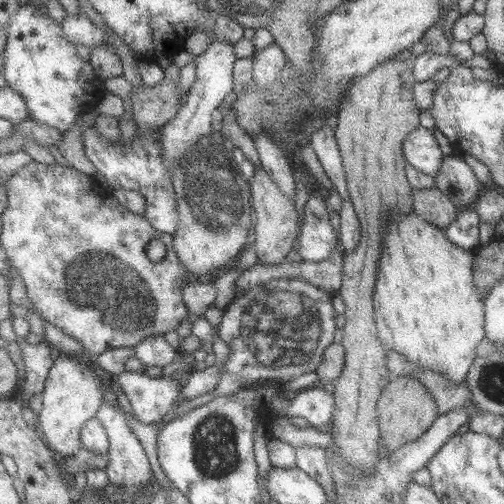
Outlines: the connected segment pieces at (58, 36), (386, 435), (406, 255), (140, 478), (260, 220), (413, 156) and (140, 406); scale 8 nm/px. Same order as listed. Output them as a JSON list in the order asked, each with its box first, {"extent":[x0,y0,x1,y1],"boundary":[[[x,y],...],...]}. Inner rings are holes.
[{"extent":[3,4,107,134],"boundary":[[[32,4],[21,7],[12,20],[3,72],[8,86],[27,100],[28,118],[53,126],[63,134],[107,94],[105,80],[98,76],[91,60],[83,60],[77,54],[77,45],[65,37],[62,26],[43,16],[39,7]]]},{"extent":[380,375,441,453],"boundary":[[[418,375],[393,379],[381,395],[380,433],[381,441],[385,448],[393,453],[405,447],[405,444],[421,439],[440,418],[441,412],[437,408],[436,398],[431,394]]]},{"extent":[374,210,487,384],"boundary":[[[415,210],[407,216],[393,216],[381,247],[379,274],[374,294],[376,320],[380,339],[387,350],[403,354],[418,368],[435,370],[443,374],[453,384],[461,384],[468,379],[471,367],[477,358],[477,346],[487,337],[486,304],[475,287],[473,280],[473,256],[475,251],[454,244],[446,234],[446,229],[431,224]]]},{"extent":[96,402,156,503],"boundary":[[[108,402],[103,403],[96,417],[101,420],[103,427],[107,430],[111,444],[108,454],[110,464],[107,466],[106,474],[117,492],[123,493],[125,501],[134,503],[136,499],[141,497],[145,488],[153,486],[152,479],[156,479],[149,456],[145,451],[144,445],[132,430],[128,414],[123,412],[118,402],[115,405]]]},{"extent":[251,166,299,264],"boundary":[[[262,166],[256,170],[255,178],[251,180],[252,203],[255,212],[255,234],[258,258],[264,264],[281,264],[287,258],[287,254],[293,250],[293,244],[297,240],[297,228],[299,228],[297,208],[294,200],[291,200],[275,180],[269,176],[269,172]]]},{"extent":[404,127,446,179],"boundary":[[[424,127],[416,128],[405,139],[404,150],[408,164],[437,179],[446,155],[443,154],[441,144],[437,142],[433,131]]]},{"extent":[118,370,183,424],"boundary":[[[125,370],[118,375],[118,384],[132,405],[134,415],[145,424],[160,422],[183,397],[175,376],[151,377],[143,371]]]}]

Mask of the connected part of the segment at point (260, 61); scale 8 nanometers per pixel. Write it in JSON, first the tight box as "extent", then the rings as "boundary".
{"extent":[254,42,289,90],"boundary":[[[276,42],[267,48],[257,51],[254,56],[254,80],[259,88],[272,90],[275,88],[281,70],[289,62],[285,49]]]}

